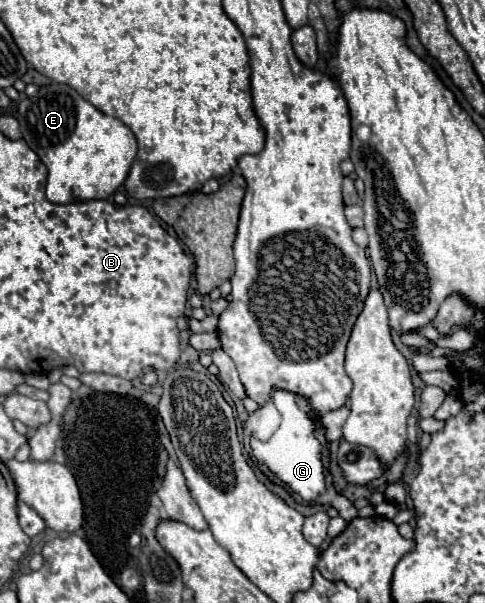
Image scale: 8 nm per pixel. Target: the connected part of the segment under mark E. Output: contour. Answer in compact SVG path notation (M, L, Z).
M50 83L38 89L34 97L18 103L18 121L22 139L36 151L48 169L46 199L50 203L74 203L86 199L106 199L128 177L136 159L136 137L118 119L102 115L76 89Z

